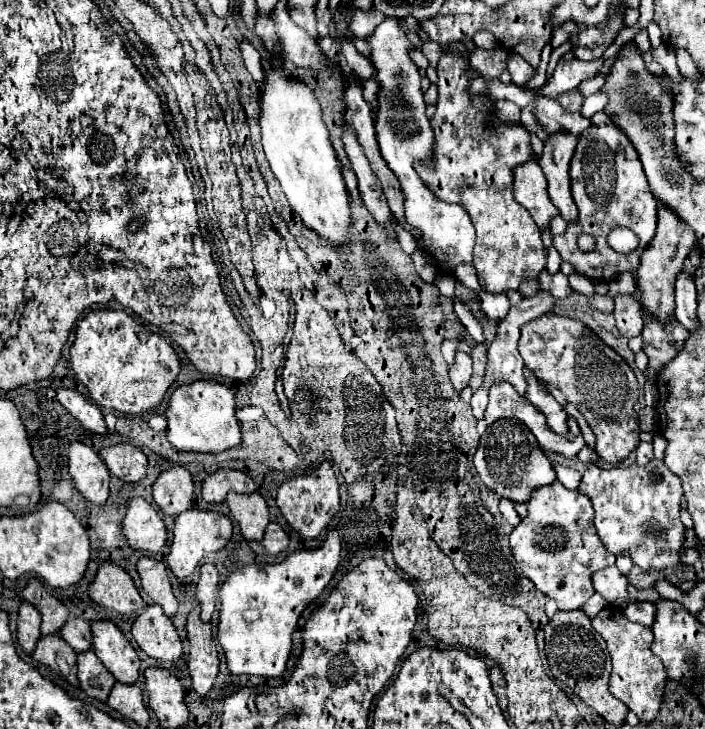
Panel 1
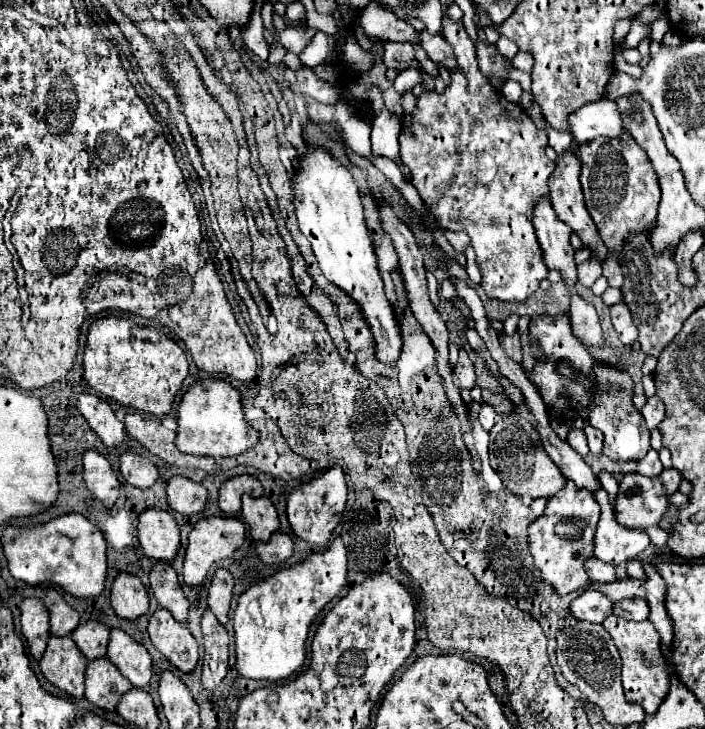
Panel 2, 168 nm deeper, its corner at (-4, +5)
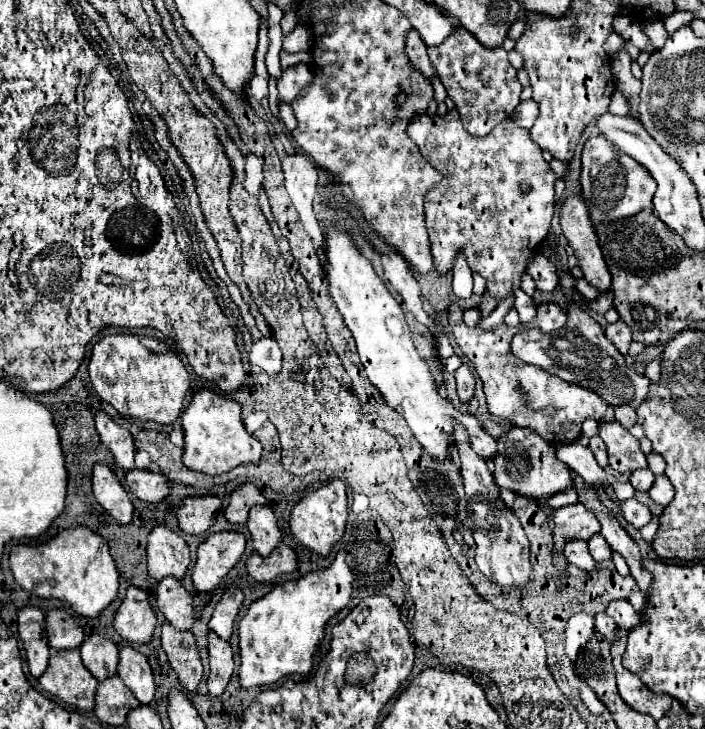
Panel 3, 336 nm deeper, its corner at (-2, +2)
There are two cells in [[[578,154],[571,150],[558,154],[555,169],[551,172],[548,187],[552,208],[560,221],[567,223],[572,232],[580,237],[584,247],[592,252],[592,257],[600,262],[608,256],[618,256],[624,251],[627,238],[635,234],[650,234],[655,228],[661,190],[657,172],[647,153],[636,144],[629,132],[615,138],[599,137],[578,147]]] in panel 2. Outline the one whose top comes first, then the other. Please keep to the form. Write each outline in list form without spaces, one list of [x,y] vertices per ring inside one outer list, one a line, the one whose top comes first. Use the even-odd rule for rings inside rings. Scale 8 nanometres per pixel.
[[[629,132],[615,138],[599,137],[589,140],[578,147],[581,161],[580,182],[584,193],[586,209],[597,226],[602,243],[606,246],[608,256],[618,256],[624,251],[627,238],[635,234],[650,234],[655,228],[658,206],[661,202],[661,190],[657,172],[647,153],[636,144]]]
[[[571,150],[558,155],[559,157],[554,161],[555,169],[551,172],[550,180],[548,180],[550,189],[548,196],[550,197],[552,208],[559,220],[567,223],[571,227],[572,232],[580,237],[584,247],[587,247],[592,252],[592,257],[603,262],[608,258],[608,252],[606,246],[601,241],[597,226],[591,219],[585,206],[584,193],[580,182],[581,161],[578,154],[573,153]]]

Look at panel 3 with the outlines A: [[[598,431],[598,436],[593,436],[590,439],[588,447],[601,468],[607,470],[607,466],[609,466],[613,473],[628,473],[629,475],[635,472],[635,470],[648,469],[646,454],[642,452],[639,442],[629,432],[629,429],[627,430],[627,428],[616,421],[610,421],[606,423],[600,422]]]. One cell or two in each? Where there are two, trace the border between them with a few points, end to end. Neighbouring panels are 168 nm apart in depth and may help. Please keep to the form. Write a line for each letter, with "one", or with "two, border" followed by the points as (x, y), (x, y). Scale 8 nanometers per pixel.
A: two, border (598, 434), (606, 447), (609, 465)

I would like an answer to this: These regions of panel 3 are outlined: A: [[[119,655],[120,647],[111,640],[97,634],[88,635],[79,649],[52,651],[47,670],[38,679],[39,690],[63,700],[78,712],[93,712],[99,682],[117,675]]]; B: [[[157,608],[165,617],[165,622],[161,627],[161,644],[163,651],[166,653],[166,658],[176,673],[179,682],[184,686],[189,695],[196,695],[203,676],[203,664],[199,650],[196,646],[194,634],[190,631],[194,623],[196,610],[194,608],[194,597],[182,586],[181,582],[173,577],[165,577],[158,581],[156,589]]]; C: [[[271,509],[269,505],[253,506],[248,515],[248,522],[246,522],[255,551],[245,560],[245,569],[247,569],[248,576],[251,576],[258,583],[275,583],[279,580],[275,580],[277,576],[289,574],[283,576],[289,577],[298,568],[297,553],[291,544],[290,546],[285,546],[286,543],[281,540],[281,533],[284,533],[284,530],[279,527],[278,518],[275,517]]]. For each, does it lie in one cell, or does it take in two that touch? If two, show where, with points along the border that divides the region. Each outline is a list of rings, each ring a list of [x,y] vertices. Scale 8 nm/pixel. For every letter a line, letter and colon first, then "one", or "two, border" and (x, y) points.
A: two, border (78, 649), (77, 651), (83, 665), (99, 681)
B: two, border (166, 621), (179, 630), (189, 630)
C: two, border (283, 543), (265, 556), (256, 551), (254, 552)

